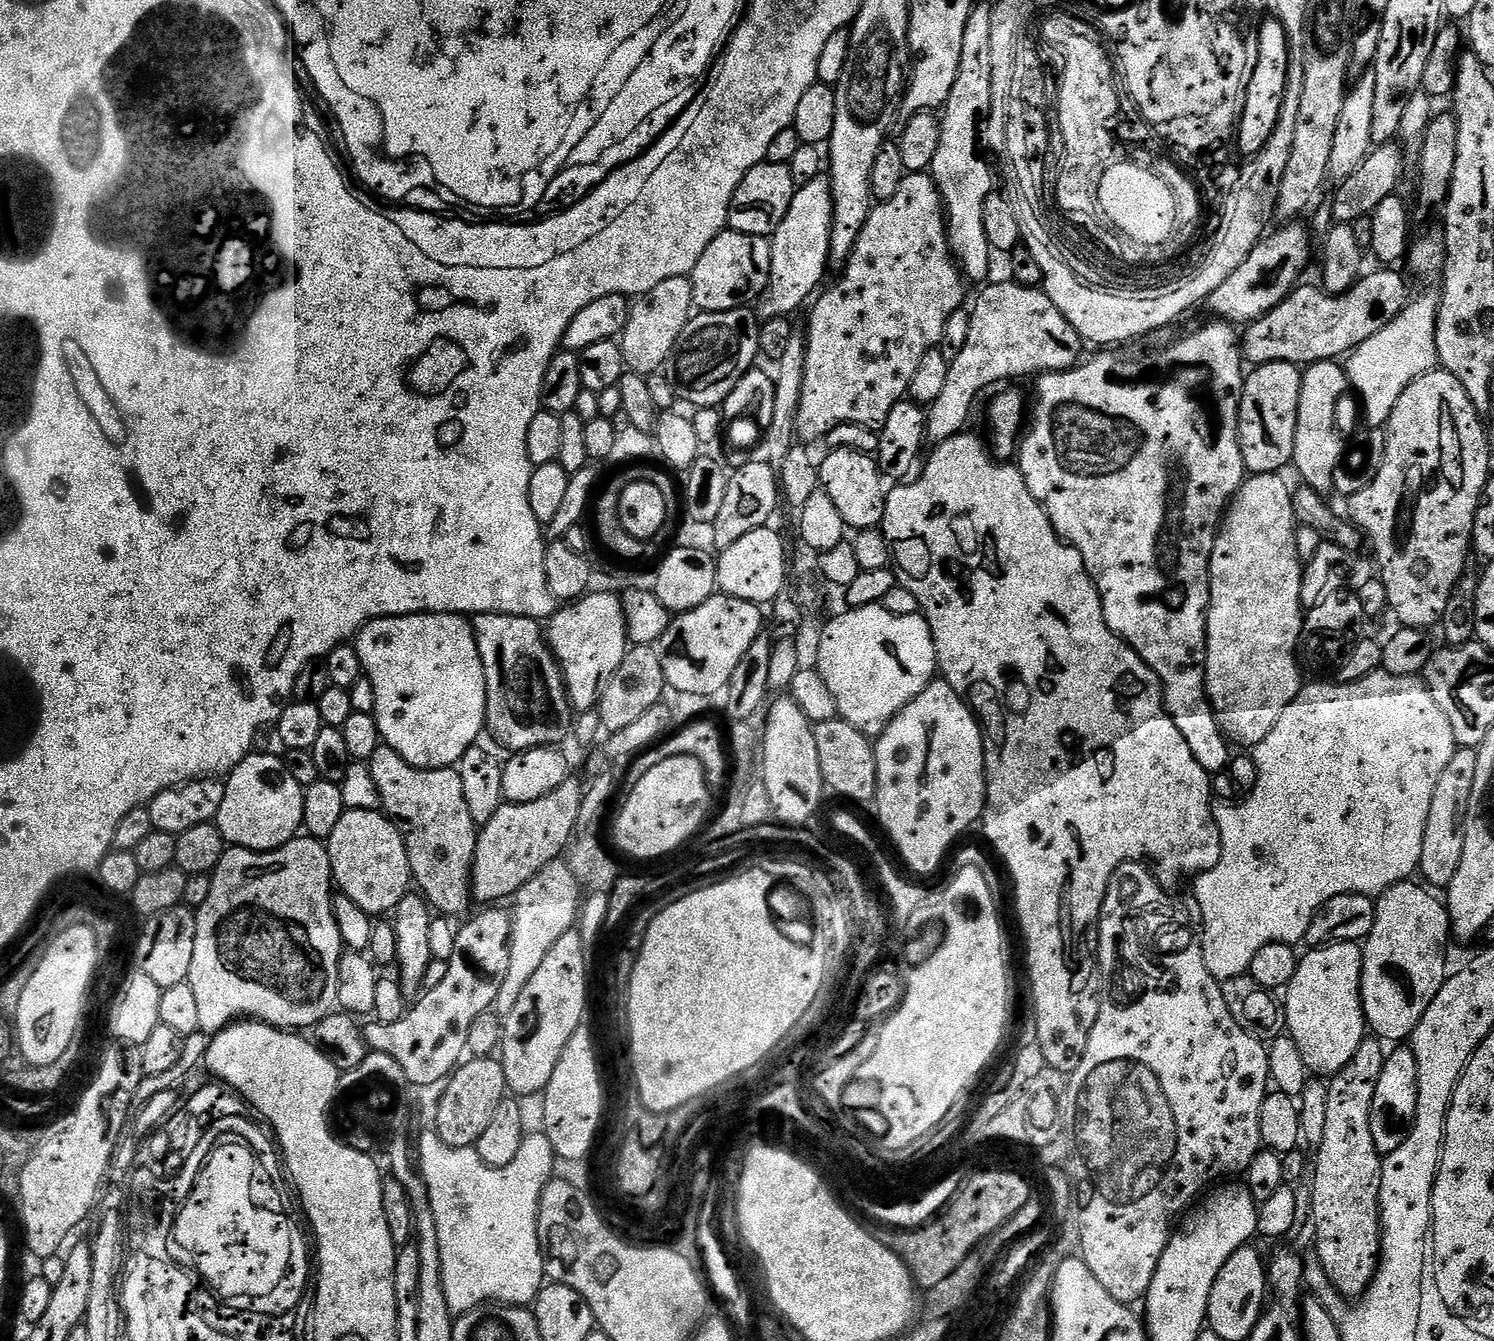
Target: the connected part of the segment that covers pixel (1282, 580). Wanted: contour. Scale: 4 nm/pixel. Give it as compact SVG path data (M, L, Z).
M1271 472L1252 474L1240 485L1240 489L1232 498L1221 521L1220 530L1216 533L1214 550L1210 558L1210 598L1208 599L1208 657L1204 663L1204 687L1208 690L1208 698L1212 702L1212 711L1216 713L1216 721L1220 723L1220 731L1233 745L1241 744L1248 750L1255 749L1257 744L1274 730L1274 722L1282 718L1282 710L1296 700L1302 687L1302 673L1296 658L1296 644L1300 640L1300 628L1304 624L1304 616L1300 607L1300 578L1302 561L1296 549L1296 515L1292 509L1293 489L1288 488L1285 477Z

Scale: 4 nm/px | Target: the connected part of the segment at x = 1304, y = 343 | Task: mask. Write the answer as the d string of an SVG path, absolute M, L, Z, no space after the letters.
M1392 268L1378 270L1361 277L1349 292L1340 296L1331 295L1317 285L1294 288L1279 306L1243 331L1240 345L1244 362L1251 367L1278 361L1307 366L1335 361L1338 356L1351 353L1393 321L1410 300L1402 275Z

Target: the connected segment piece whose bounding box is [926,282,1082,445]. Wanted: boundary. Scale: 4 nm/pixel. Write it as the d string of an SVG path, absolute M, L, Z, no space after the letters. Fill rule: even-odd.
M1007 283L984 286L989 288L981 290L976 305L970 308L970 334L966 334L966 346L962 346L958 358L949 363L942 394L938 394L927 409L926 436L933 445L961 435L963 428L960 427L967 422L972 403L991 384L1016 380L1019 376L1035 378L1046 372L1065 372L1081 363L1082 341L1078 330L1066 322L1048 295L1040 288Z

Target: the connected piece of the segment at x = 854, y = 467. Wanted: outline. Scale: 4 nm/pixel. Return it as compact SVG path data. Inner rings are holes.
M834 449L827 453L828 457L819 461L820 487L834 502L838 514L842 514L842 522L852 530L861 528L880 528L884 523L884 507L888 501L885 477L880 475L880 465L871 455L859 453L854 449Z

